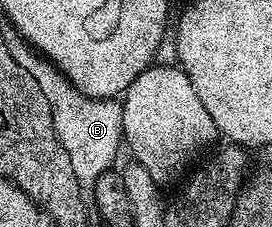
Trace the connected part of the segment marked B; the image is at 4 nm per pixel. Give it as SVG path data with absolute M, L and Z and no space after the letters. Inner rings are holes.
M81 95L75 98L74 113L66 105L53 110L54 130L64 151L70 156L72 175L76 175L79 185L90 187L96 179L100 179L100 175L115 168L118 148L123 148L122 103L118 99L95 99Z

